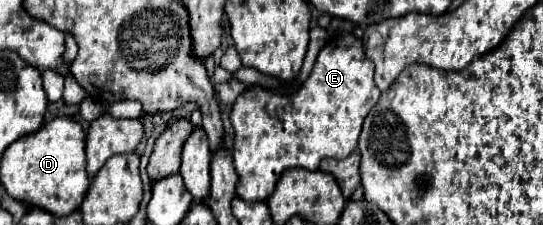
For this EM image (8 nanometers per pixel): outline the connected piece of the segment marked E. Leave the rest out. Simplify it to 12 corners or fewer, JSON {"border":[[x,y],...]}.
{"border":[[341,34],[283,96],[249,86],[231,110],[237,196],[283,170],[357,150],[381,92]]}

